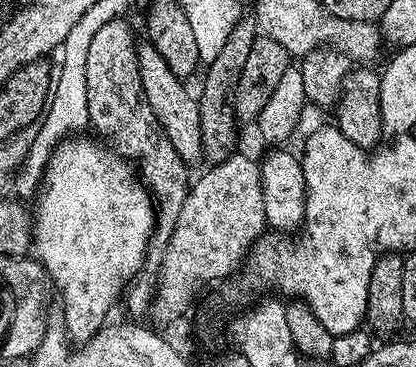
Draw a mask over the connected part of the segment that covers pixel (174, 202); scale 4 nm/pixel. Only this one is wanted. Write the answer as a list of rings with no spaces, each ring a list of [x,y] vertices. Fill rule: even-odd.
[[[125,17],[108,20],[108,24],[104,24],[98,29],[96,37],[88,47],[88,116],[90,117],[90,126],[92,130],[95,130],[93,133],[103,143],[108,144],[109,149],[113,150],[114,153],[126,159],[127,162],[136,164],[136,170],[141,181],[146,183],[146,189],[149,190],[151,198],[156,203],[156,225],[152,235],[153,245],[158,246],[158,248],[165,248],[170,243],[172,230],[176,228],[176,220],[180,220],[180,208],[184,208],[188,189],[188,181],[186,182],[188,166],[187,163],[180,160],[180,156],[176,156],[176,148],[172,148],[172,144],[162,133],[162,129],[152,125],[155,116],[152,108],[146,108],[148,100],[144,96],[140,84],[138,42],[126,21]]]

